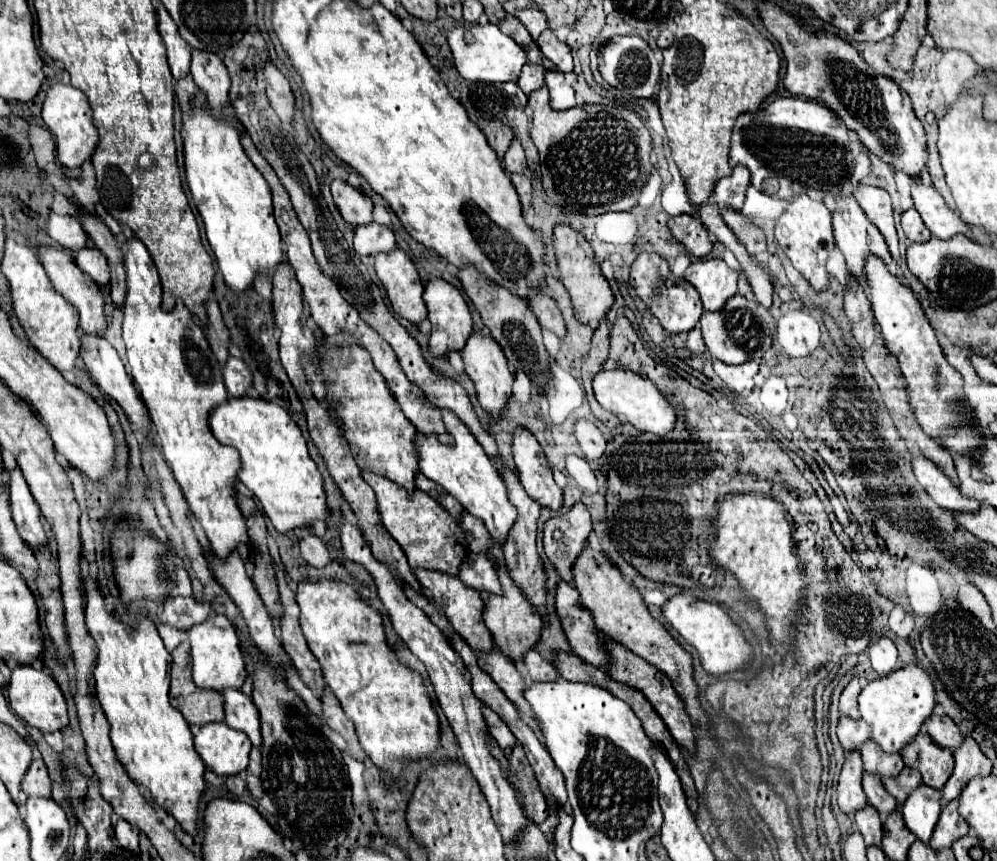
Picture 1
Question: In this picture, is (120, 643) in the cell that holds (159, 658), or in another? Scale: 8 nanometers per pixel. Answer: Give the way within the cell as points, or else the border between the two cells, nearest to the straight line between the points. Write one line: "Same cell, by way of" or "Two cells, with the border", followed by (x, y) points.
Same cell, by way of (137, 647)

